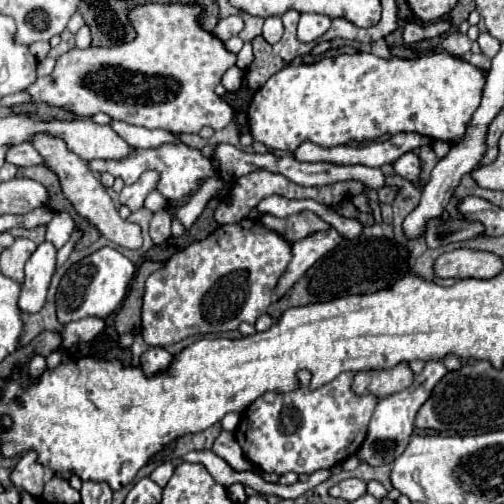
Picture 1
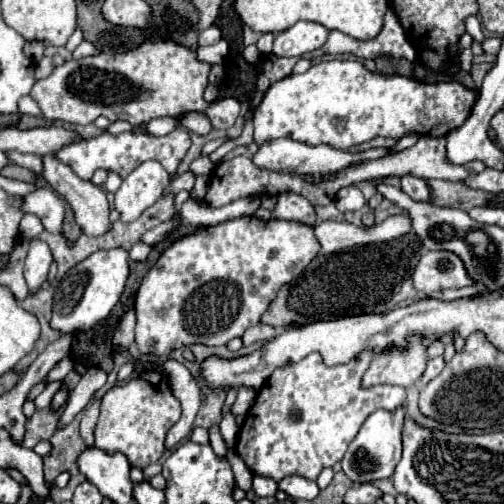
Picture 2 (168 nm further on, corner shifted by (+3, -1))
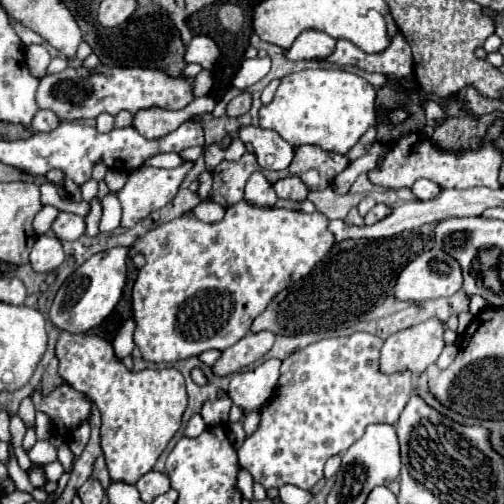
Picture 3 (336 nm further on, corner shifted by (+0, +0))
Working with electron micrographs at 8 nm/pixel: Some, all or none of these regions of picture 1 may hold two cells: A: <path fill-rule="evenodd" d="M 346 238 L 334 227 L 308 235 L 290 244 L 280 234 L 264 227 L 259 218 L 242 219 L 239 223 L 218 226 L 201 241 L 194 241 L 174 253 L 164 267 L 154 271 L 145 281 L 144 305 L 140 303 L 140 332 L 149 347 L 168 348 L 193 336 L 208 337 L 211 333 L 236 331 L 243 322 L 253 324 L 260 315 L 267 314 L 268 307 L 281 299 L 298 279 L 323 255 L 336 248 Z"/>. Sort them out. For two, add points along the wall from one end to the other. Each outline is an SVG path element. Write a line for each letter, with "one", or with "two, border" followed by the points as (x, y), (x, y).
A: two, border (291, 244), (291, 258), (274, 289), (276, 298)

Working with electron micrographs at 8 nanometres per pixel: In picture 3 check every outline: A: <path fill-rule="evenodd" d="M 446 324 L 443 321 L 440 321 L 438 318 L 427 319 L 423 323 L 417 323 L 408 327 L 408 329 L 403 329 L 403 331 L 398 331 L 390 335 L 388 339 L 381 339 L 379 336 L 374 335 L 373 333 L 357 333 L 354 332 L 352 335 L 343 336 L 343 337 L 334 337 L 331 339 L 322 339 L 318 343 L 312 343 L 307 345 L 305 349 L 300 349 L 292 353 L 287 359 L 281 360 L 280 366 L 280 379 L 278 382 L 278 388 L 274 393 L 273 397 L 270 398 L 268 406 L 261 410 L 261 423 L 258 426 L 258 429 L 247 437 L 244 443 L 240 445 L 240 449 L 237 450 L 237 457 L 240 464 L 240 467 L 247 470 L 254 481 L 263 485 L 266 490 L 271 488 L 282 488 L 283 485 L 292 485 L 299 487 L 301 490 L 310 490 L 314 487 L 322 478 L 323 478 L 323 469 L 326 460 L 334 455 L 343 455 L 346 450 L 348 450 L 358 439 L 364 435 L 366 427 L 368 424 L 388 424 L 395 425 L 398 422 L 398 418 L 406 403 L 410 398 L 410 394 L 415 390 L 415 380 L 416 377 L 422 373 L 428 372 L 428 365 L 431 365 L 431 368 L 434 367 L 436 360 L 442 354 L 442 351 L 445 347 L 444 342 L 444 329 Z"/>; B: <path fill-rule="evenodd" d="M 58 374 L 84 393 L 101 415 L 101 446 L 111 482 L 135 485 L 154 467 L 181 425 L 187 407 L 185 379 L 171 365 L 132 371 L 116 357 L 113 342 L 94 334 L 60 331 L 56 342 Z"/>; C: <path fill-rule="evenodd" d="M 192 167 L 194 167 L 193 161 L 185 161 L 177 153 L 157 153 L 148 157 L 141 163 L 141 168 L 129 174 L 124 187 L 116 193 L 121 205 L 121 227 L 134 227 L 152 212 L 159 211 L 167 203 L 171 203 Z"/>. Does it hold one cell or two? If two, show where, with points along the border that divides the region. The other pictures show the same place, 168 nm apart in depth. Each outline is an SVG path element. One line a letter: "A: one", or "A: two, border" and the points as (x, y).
A: two, border (384, 341), (380, 350), (379, 369), (387, 373), (408, 369), (415, 377)
B: one
C: two, border (184, 159), (178, 166), (171, 168), (156, 166), (141, 168)

